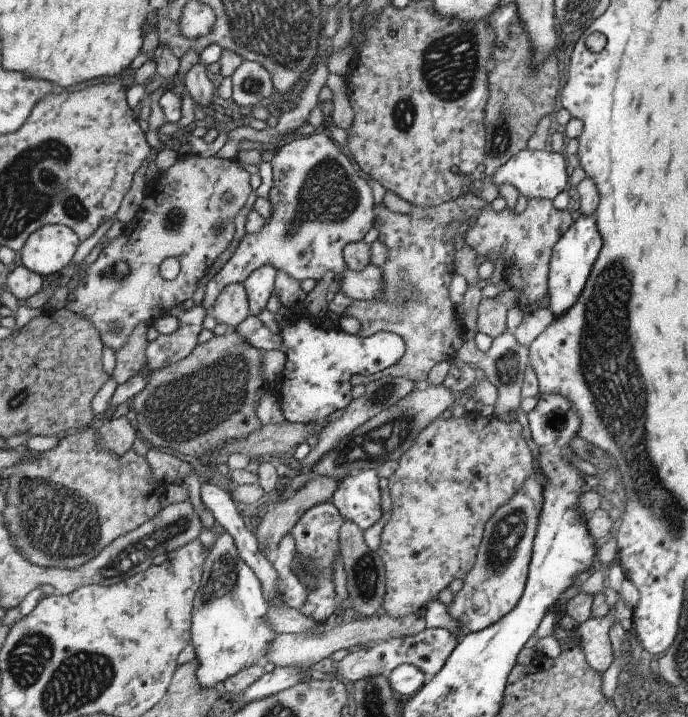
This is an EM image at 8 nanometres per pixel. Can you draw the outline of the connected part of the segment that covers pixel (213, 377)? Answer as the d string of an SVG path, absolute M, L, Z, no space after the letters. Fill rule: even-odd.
M138 323L127 343L116 352L116 366L113 377L117 384L123 384L138 374L146 374L145 387L129 401L130 408L136 411L134 425L139 436L152 446L173 448L186 456L204 458L205 454L219 449L224 443L234 439L248 438L261 426L255 411L257 400L269 389L269 383L262 380L260 365L263 350L247 344L233 331L196 345L193 352L181 361L163 366L158 370L147 370L146 353L149 342L147 332L150 324Z

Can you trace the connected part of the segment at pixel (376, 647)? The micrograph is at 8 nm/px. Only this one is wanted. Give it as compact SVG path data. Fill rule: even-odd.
M430 627L418 634L388 639L387 641L375 642L370 647L350 653L347 657L335 664L336 674L345 682L353 682L370 677L384 677L388 680L388 674L400 665L414 665L433 677L446 664L448 657L452 654L453 648L458 646L460 637L452 634L448 629L441 627Z

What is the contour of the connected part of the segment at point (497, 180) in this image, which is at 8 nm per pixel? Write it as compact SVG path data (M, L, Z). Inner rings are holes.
M522 149L494 171L493 182L498 186L504 184L515 186L519 194L528 199L536 197L552 201L560 192L568 190L570 186L567 163L565 154L545 149L537 151Z

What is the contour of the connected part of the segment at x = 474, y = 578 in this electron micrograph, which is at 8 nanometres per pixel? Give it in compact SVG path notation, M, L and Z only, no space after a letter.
M535 472L485 524L473 567L465 574L462 589L445 605L448 616L460 622L460 637L498 623L512 612L524 594L544 489L542 476Z

